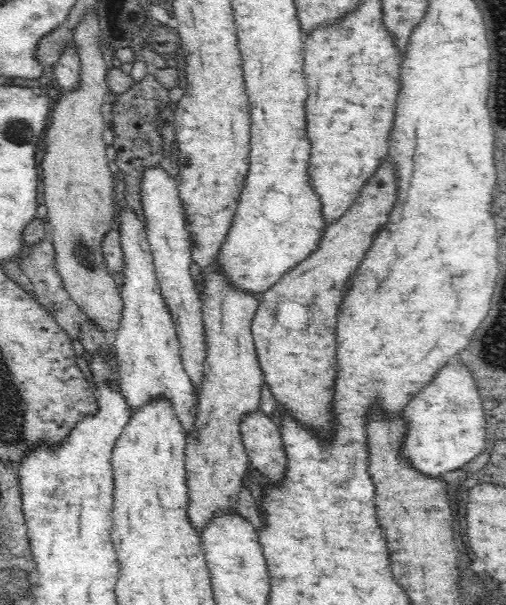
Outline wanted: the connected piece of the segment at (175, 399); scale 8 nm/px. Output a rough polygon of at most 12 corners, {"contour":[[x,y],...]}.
{"contour":[[117,217],[119,390],[169,398],[193,434],[198,396],[160,294],[147,223]]}

